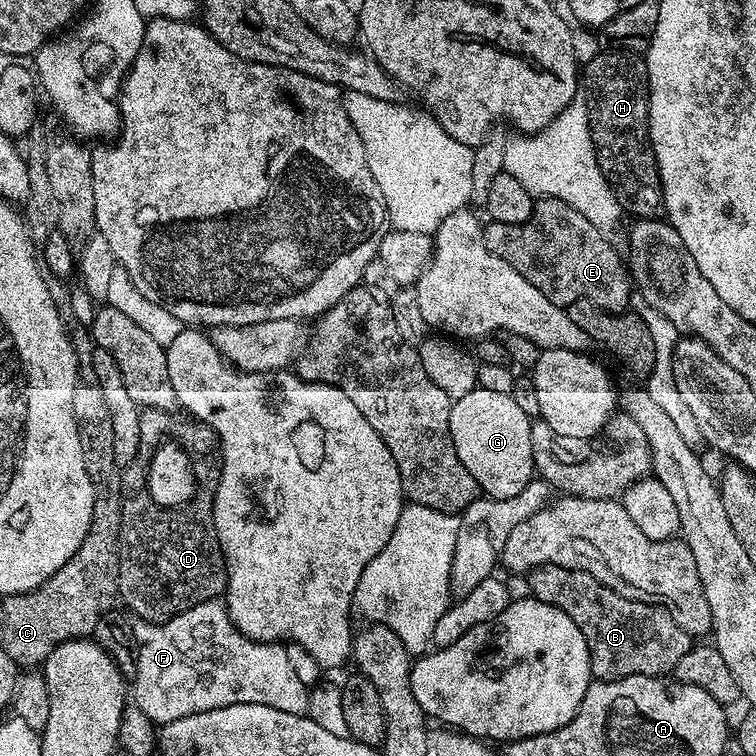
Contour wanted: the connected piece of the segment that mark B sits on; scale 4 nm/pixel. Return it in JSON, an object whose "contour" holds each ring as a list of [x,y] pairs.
{"contour":[[[543,564],[527,573],[528,588],[535,599],[546,602],[550,606],[558,606],[558,610],[566,610],[570,618],[574,618],[574,626],[582,630],[582,638],[586,638],[586,646],[592,655],[592,675],[596,680],[621,680],[631,676],[668,676],[675,673],[678,662],[686,658],[686,654],[694,647],[693,637],[689,636],[682,626],[672,621],[672,617],[663,608],[627,600],[622,594],[610,590],[598,578],[586,574],[582,570],[563,568],[553,564]]]}

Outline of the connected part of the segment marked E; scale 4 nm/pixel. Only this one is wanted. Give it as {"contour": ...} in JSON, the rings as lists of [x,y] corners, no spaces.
{"contour":[[[554,198],[537,199],[532,206],[532,217],[521,224],[507,224],[497,220],[484,224],[486,250],[502,258],[502,262],[514,266],[514,270],[518,270],[518,274],[522,274],[526,282],[542,290],[542,294],[546,294],[550,302],[567,306],[579,300],[589,300],[608,312],[622,312],[631,305],[634,281],[625,257],[620,257],[615,246],[608,240],[611,239],[599,232],[589,220],[582,218],[582,214],[574,210],[574,206],[566,206],[566,202]]]}

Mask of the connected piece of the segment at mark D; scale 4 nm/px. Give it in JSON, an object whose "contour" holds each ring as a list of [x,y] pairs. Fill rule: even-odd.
{"contour":[[[145,408],[140,413],[138,434],[140,445],[134,462],[123,465],[120,474],[120,565],[118,566],[118,596],[123,607],[137,621],[166,621],[182,614],[191,607],[225,595],[228,586],[228,567],[224,564],[224,552],[220,549],[220,536],[216,533],[212,517],[212,497],[220,481],[221,461],[218,459],[216,433],[206,424],[187,415],[176,416],[175,411]],[[184,436],[183,447],[195,460],[197,489],[194,497],[183,507],[160,507],[152,500],[146,483],[146,469],[152,456],[166,438]]]}

